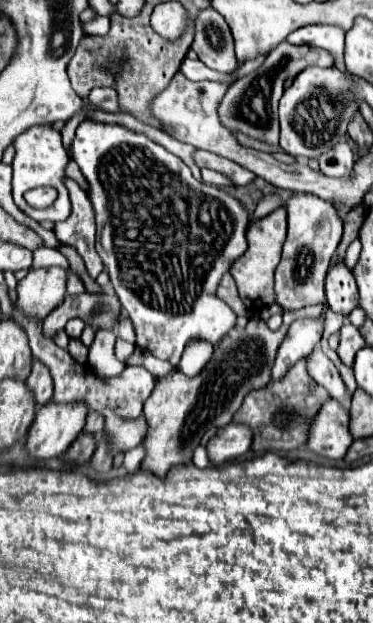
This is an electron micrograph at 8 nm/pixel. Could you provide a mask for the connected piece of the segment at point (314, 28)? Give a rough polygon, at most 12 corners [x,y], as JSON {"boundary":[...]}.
{"boundary":[[306,25],[286,39],[292,45],[322,47],[334,65],[344,61],[344,31],[334,25]]}

